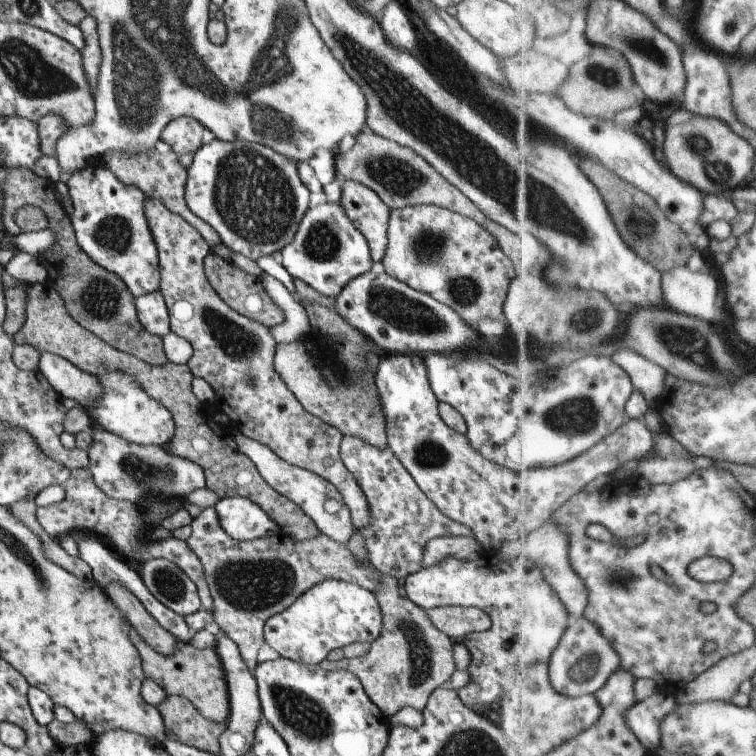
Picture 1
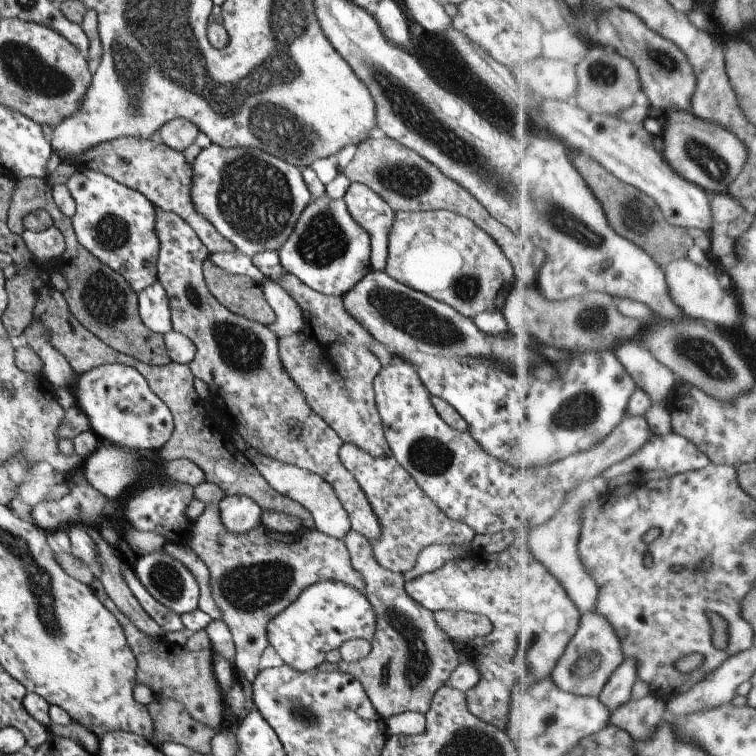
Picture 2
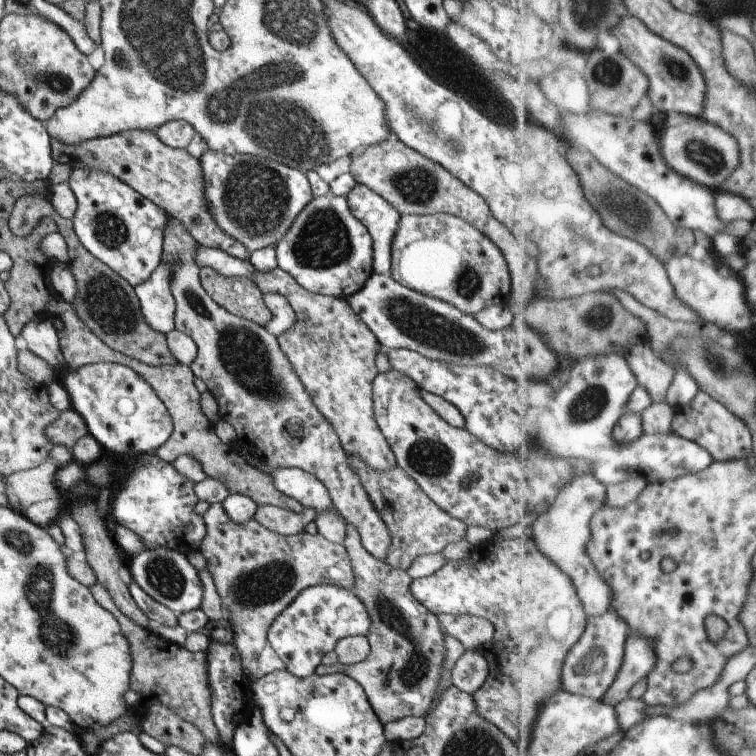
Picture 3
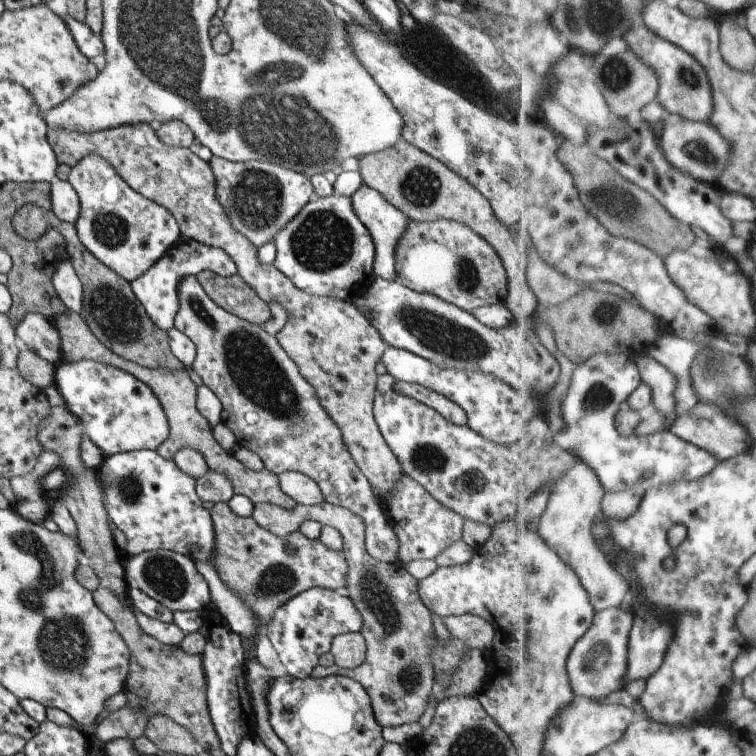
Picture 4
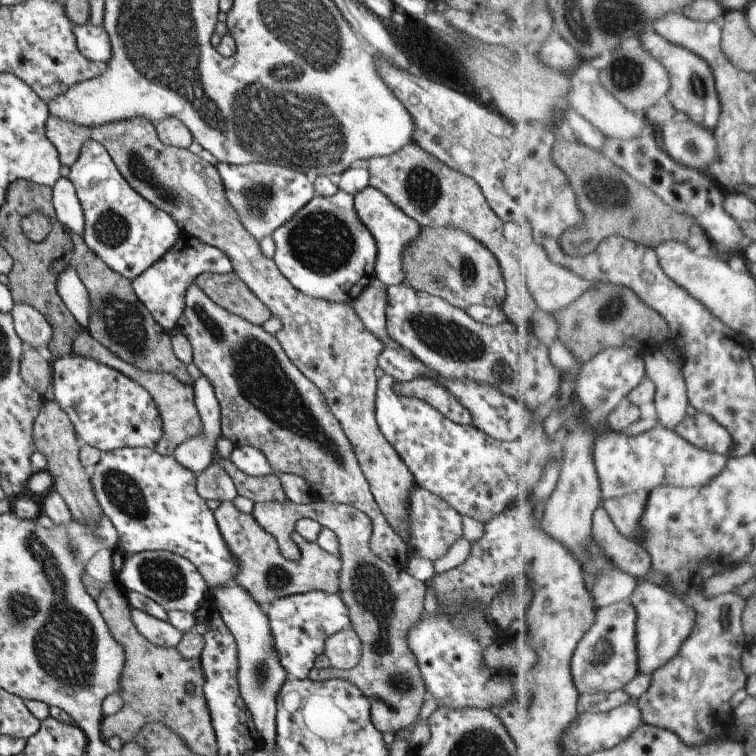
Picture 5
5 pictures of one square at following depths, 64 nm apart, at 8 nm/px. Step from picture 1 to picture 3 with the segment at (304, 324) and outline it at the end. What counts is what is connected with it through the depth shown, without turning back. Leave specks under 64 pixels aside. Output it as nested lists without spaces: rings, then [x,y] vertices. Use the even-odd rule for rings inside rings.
[[[265,293],[263,302],[271,318],[264,324],[264,329],[274,337],[286,333],[295,324],[296,314],[281,293]]]

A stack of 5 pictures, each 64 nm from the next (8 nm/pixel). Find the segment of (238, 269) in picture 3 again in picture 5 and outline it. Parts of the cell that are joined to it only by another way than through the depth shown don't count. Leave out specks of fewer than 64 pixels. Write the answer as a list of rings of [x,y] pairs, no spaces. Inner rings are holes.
[[[181,233],[162,258],[131,281],[131,288],[157,325],[170,332],[176,328],[177,320],[185,310],[185,290],[194,283],[195,278],[202,273],[229,272],[232,272],[231,264],[221,250]]]

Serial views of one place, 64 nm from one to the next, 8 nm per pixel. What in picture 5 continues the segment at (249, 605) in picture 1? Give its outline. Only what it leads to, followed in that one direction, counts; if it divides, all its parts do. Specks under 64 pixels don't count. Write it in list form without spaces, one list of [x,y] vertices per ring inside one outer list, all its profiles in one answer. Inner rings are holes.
[[[222,501],[212,514],[225,546],[229,546],[229,554],[233,554],[233,558],[239,564],[237,576],[233,580],[234,585],[241,586],[259,604],[259,607],[264,608],[265,604],[277,598],[308,591],[338,593],[337,574],[341,562],[337,555],[333,556],[325,552],[316,542],[303,540],[297,532],[292,531],[289,537],[299,550],[299,559],[285,560],[279,553],[275,538],[262,530],[251,514],[237,510],[231,501]]]

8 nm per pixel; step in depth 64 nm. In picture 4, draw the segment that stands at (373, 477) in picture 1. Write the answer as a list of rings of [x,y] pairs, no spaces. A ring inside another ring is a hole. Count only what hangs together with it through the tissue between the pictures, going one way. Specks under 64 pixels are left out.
[[[407,475],[398,478],[397,482],[394,482],[393,486],[388,490],[388,493],[385,493],[380,499],[376,496],[376,499],[378,500],[378,505],[383,516],[395,533],[398,542],[396,564],[401,570],[412,560],[435,558],[444,548],[447,548],[447,546],[462,538],[462,524],[464,520],[460,516],[457,516],[452,510],[441,506],[434,498],[431,498],[419,484]]]

